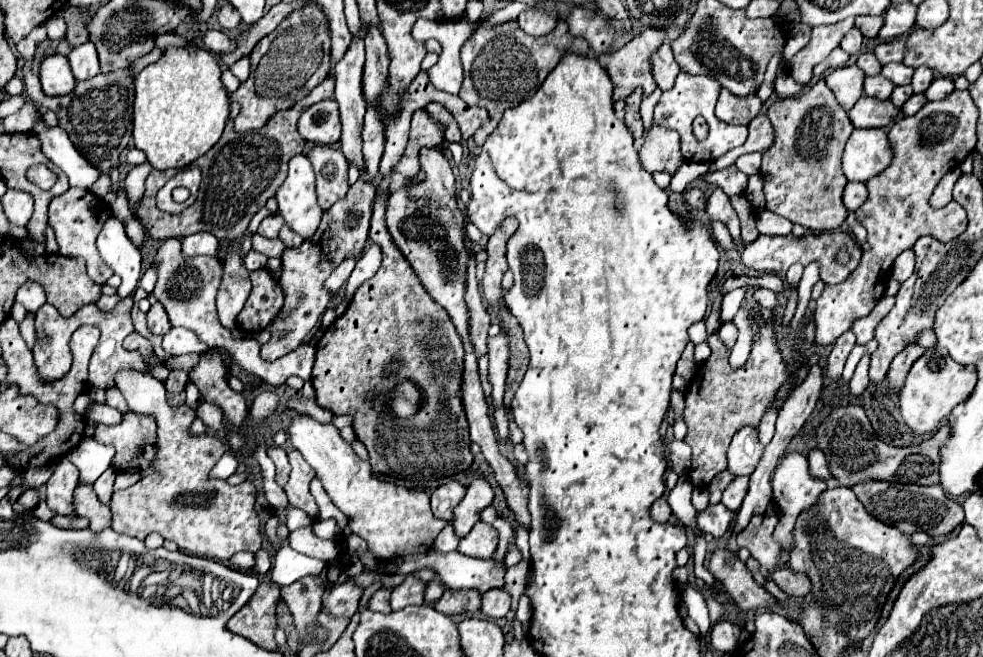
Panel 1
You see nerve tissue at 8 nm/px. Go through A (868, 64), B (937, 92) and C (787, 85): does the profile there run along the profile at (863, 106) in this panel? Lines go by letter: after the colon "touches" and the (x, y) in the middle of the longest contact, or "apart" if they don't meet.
A: apart
B: apart
C: apart

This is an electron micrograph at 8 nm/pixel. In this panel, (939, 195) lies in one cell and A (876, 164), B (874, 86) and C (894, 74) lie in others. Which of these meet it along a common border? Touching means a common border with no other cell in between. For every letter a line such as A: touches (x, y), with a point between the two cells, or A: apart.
A: apart
B: apart
C: apart

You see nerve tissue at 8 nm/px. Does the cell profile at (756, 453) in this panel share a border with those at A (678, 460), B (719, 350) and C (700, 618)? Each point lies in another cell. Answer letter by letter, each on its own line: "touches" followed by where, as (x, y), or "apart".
A: apart
B: touches (726, 455)
C: apart

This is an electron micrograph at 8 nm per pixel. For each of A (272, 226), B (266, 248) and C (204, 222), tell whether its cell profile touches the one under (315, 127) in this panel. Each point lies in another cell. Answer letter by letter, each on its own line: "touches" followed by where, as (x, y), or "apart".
A: apart
B: apart
C: touches (303, 112)

